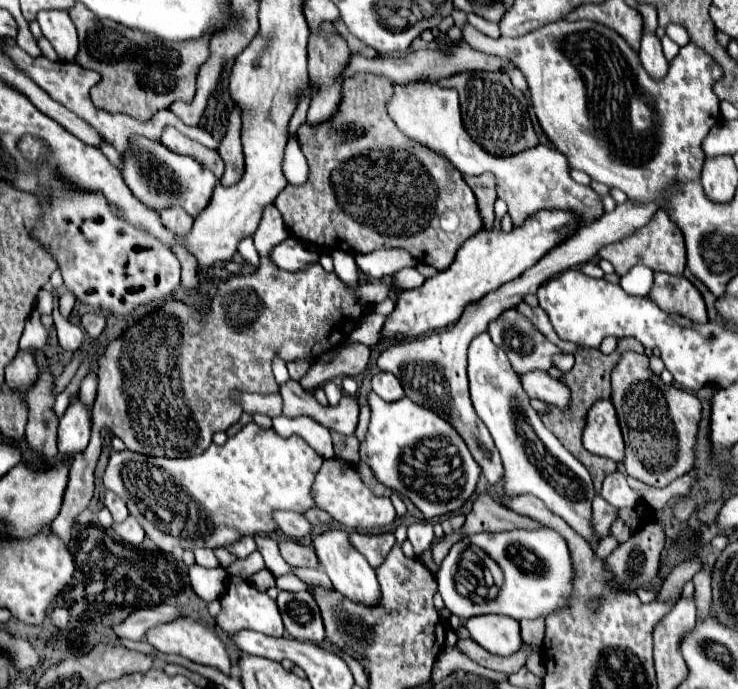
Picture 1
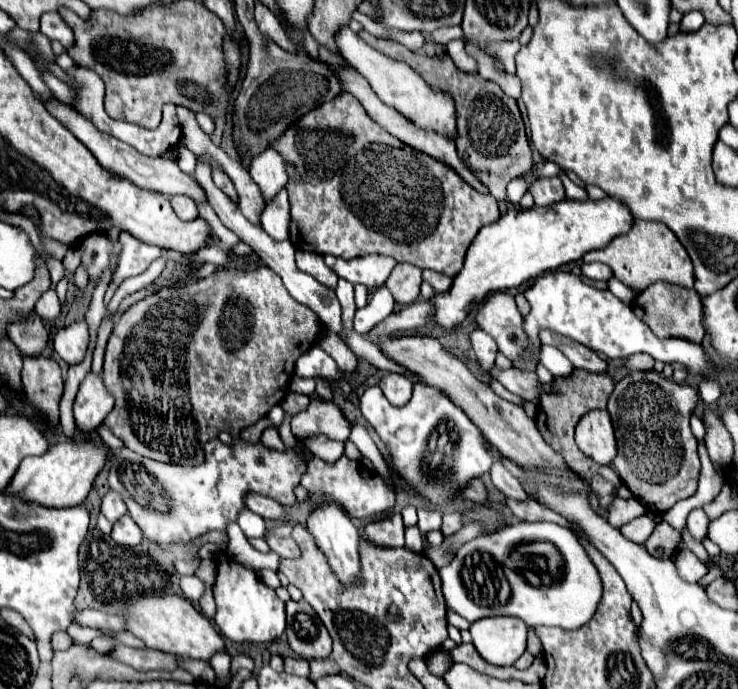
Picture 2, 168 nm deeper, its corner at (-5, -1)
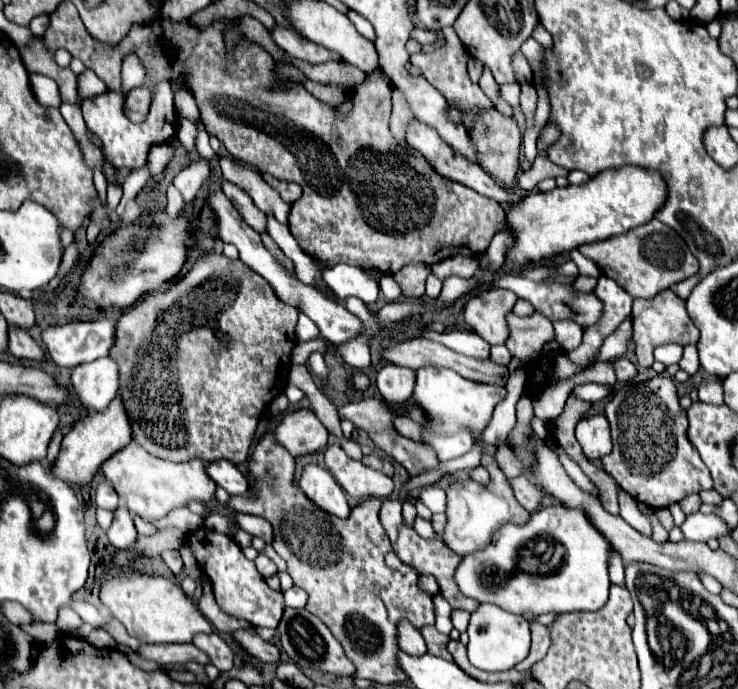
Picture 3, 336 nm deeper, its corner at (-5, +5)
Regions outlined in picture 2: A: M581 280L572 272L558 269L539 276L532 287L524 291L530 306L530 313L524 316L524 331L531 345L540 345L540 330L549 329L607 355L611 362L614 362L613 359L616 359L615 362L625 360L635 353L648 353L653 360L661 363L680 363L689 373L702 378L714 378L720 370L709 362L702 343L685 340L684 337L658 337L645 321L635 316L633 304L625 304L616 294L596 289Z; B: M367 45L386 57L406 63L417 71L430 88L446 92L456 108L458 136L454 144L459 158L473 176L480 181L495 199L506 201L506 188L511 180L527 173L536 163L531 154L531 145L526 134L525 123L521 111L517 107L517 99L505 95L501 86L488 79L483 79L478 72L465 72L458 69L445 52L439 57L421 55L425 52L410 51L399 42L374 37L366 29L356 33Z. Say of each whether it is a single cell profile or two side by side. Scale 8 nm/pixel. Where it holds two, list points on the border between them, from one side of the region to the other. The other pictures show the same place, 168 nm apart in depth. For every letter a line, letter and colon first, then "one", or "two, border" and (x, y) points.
A: one
B: one

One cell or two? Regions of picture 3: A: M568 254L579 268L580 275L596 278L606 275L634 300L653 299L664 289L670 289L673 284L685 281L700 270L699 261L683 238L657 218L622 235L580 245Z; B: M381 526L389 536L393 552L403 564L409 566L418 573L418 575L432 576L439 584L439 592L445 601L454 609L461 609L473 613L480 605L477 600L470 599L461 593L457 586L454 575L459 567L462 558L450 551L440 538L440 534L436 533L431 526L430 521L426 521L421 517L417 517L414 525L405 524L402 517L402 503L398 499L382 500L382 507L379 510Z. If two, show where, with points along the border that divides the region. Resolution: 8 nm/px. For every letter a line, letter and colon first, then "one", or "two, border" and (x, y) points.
A: two, border (577, 250), (589, 258), (601, 273)
B: two, border (412, 525), (412, 528), (424, 538), (439, 538)

